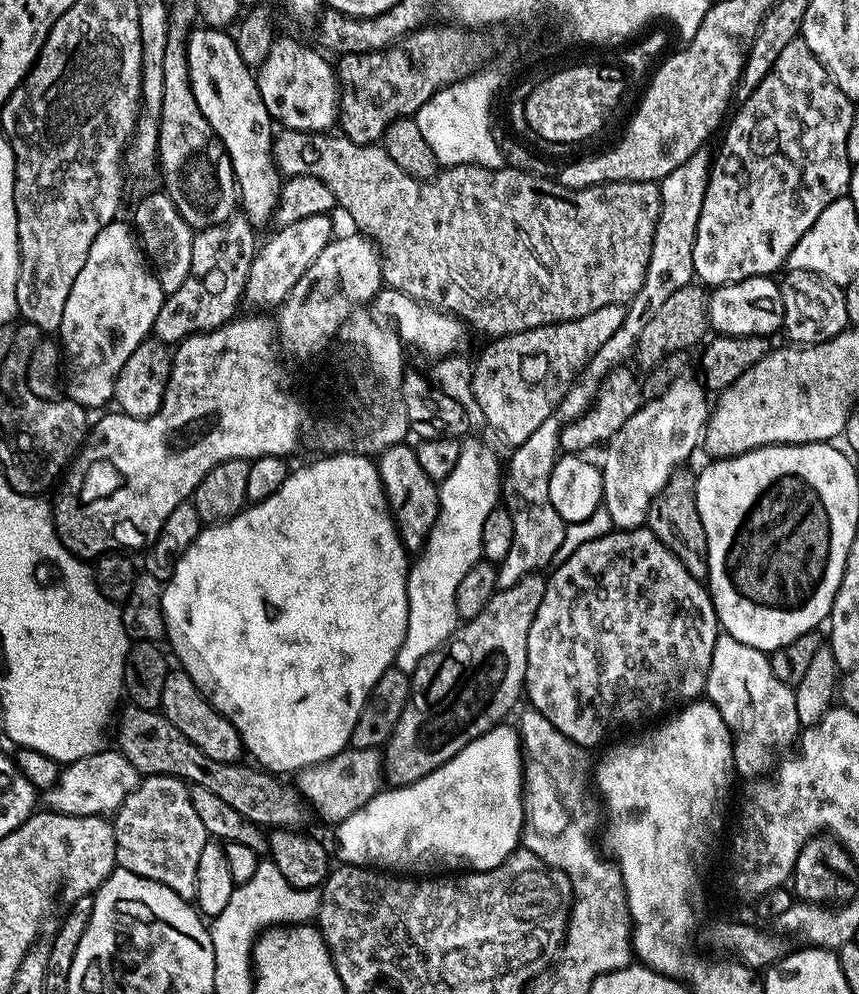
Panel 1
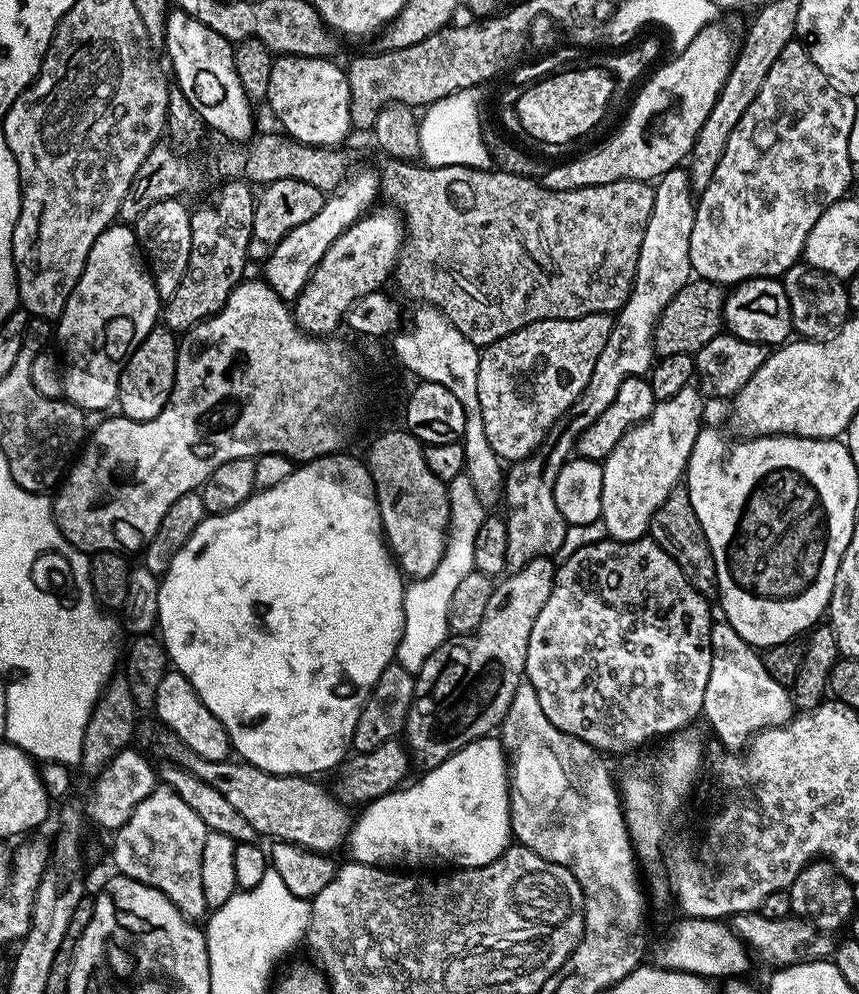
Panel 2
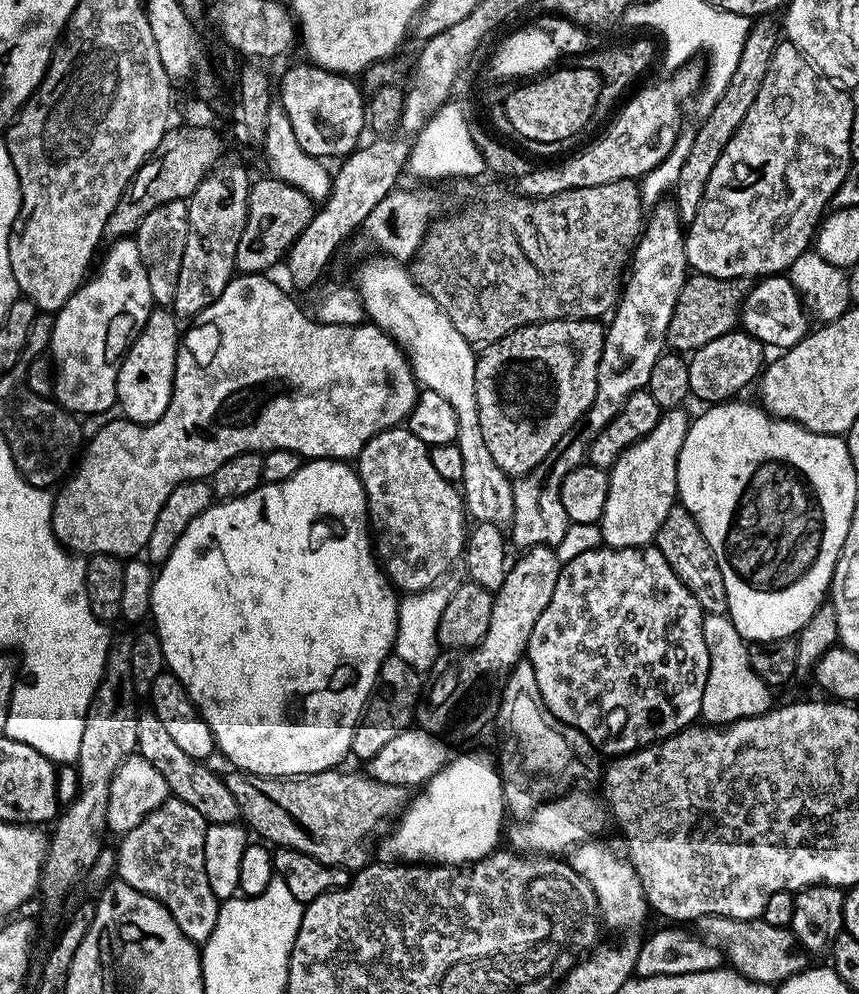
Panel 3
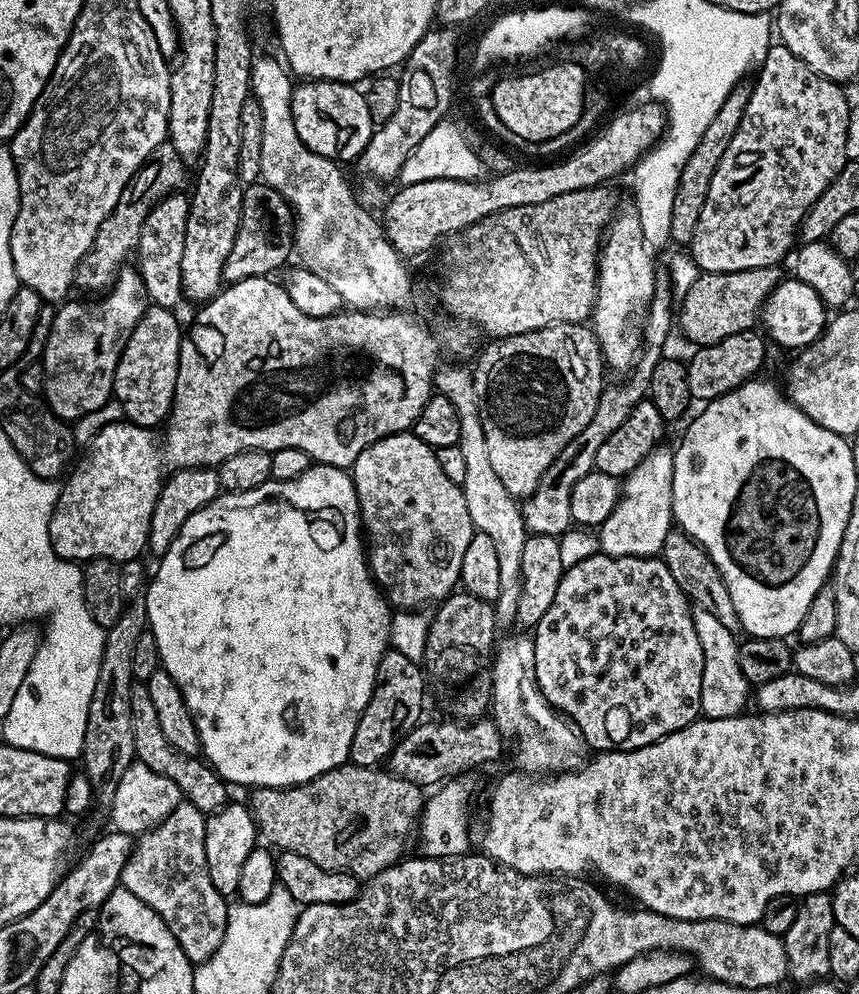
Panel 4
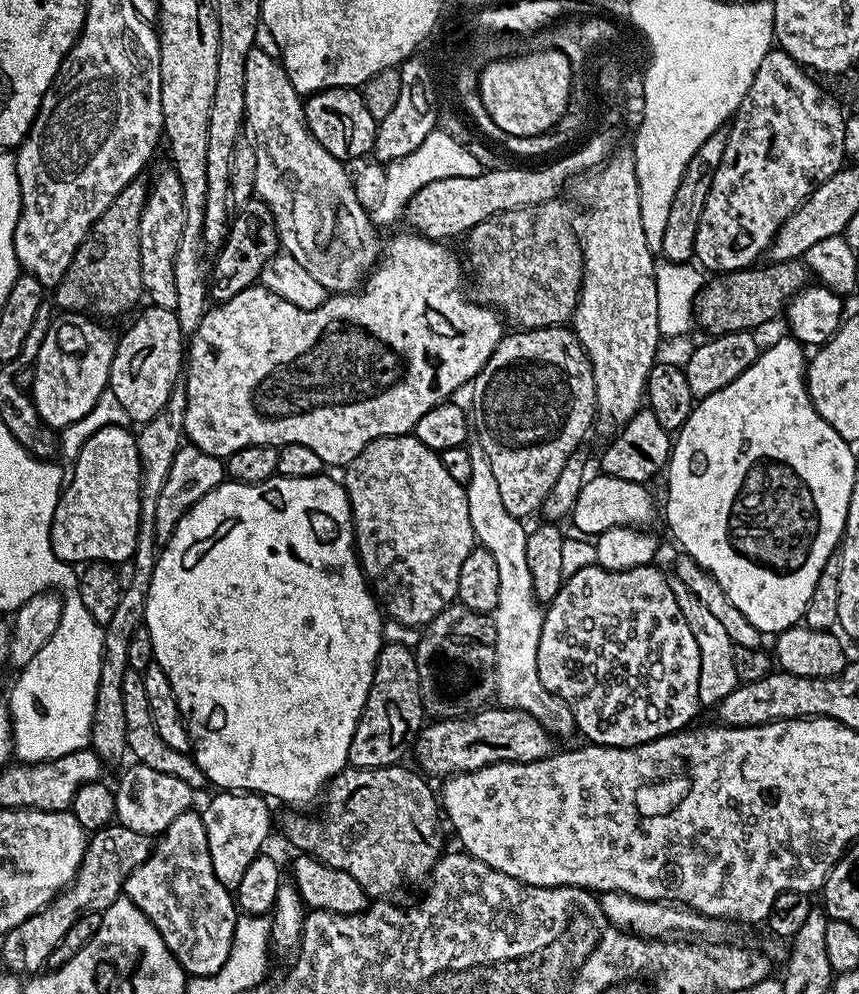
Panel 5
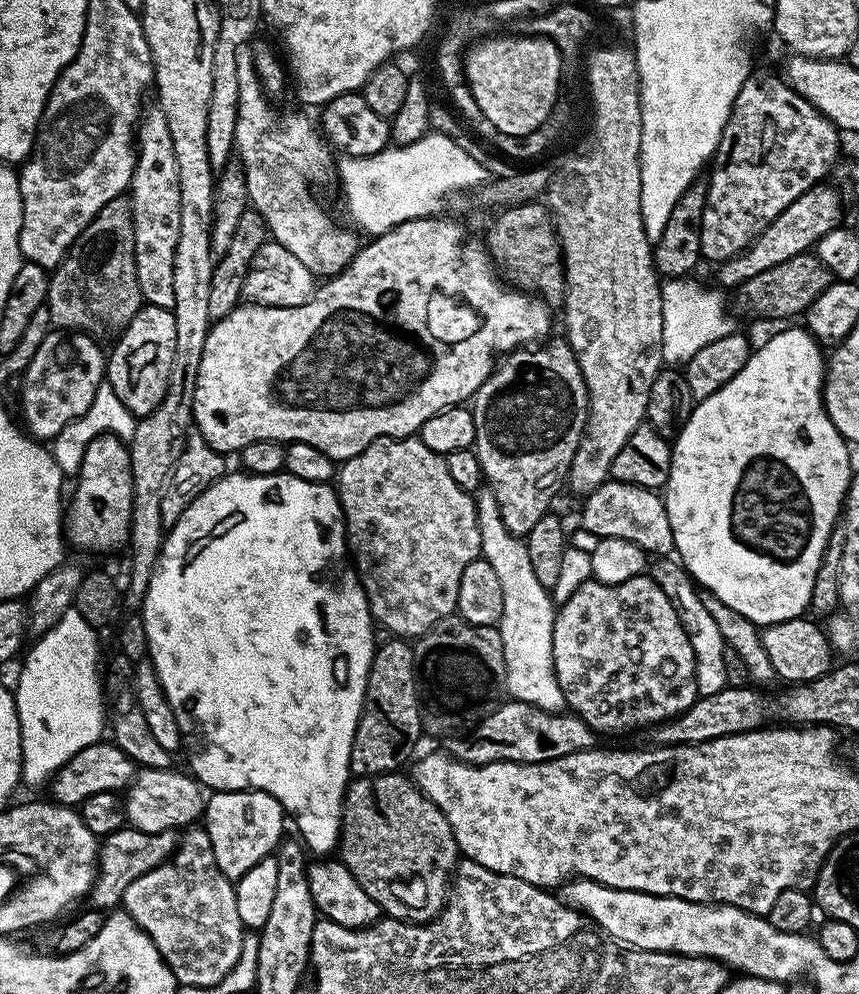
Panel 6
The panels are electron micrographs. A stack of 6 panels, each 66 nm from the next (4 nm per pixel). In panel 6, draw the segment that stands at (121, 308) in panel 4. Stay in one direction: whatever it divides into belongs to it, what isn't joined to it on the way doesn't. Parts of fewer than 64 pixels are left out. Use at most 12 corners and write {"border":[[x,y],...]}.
{"border":[[49,330],[18,393],[23,427],[51,441],[90,410],[106,352]]}

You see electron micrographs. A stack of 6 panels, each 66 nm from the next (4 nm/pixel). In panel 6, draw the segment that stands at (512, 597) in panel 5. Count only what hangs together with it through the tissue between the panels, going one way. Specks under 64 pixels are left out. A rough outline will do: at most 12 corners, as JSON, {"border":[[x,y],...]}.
{"border":[[492,491],[474,499],[482,558],[502,585],[507,695],[566,705],[557,605]]}

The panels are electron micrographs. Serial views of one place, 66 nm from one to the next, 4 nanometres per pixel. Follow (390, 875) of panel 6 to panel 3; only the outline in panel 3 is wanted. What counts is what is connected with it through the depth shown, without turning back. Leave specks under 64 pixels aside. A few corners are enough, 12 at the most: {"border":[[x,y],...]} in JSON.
{"border":[[363,771],[223,779],[261,841],[359,870],[410,796]]}

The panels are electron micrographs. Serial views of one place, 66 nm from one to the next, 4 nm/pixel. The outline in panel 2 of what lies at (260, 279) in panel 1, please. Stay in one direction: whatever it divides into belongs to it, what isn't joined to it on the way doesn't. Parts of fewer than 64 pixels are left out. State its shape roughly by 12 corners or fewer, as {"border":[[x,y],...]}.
{"border":[[364,168],[263,261],[285,302],[302,294],[326,250],[380,196]]}

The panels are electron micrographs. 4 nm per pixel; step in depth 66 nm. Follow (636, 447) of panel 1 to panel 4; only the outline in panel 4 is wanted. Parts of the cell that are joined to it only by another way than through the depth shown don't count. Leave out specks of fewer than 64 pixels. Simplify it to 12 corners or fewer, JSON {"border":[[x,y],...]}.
{"border":[[674,452],[622,480],[598,526],[606,556],[659,557],[673,530]]}

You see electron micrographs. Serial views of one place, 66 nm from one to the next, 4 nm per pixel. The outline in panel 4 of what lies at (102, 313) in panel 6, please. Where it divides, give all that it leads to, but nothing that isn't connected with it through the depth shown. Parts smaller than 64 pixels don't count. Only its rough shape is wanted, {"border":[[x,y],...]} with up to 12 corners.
{"border":[[158,145],[132,175],[90,250],[77,289],[112,287],[150,210],[183,189],[186,162]]}

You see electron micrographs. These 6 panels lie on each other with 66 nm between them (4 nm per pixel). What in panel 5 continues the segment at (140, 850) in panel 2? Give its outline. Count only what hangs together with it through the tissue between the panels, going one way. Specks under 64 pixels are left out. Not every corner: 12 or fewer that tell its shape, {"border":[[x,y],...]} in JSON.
{"border":[[199,811],[178,814],[123,895],[189,977],[217,975],[238,917]]}

